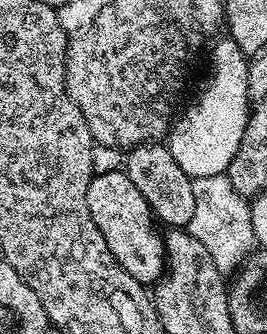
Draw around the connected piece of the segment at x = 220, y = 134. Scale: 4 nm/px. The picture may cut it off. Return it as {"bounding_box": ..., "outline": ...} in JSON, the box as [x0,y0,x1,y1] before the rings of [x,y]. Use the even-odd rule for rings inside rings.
{"bounding_box":[167,39,251,178],"outline":[[[228,39],[218,40],[212,46],[212,53],[213,70],[209,73],[209,82],[206,83],[205,90],[198,95],[197,102],[182,117],[180,114],[172,122],[167,134],[167,144],[171,155],[175,155],[175,163],[179,163],[179,167],[183,167],[183,171],[191,178],[219,176],[228,170],[231,159],[235,159],[235,151],[239,151],[239,143],[243,143],[243,131],[247,127],[251,112],[247,83],[250,58],[243,51],[239,51],[237,44]]]}

